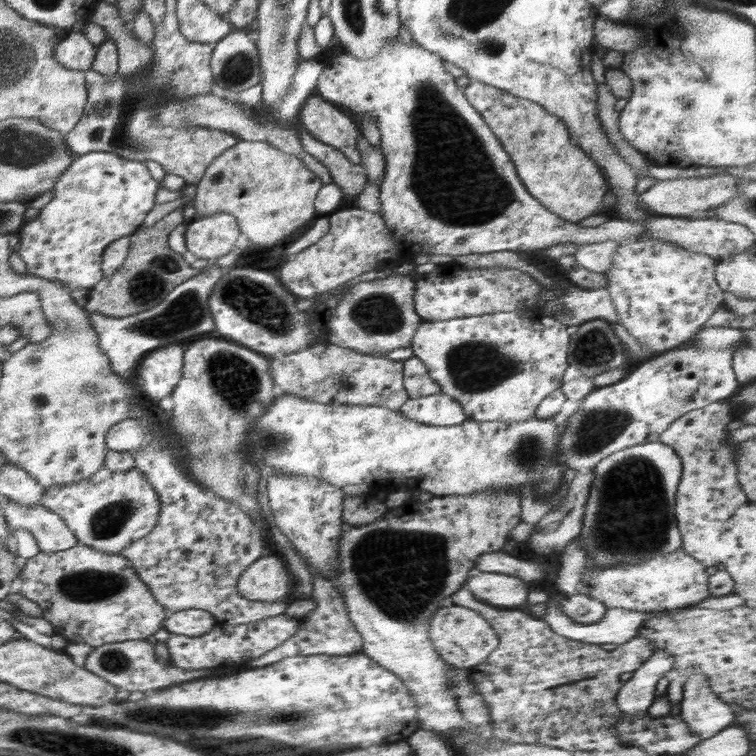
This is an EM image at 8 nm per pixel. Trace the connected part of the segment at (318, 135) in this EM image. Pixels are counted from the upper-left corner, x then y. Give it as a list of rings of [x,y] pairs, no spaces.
[[[312,94],[301,108],[300,120],[316,140],[339,150],[352,164],[361,162],[357,149],[359,130],[354,120],[339,107]]]

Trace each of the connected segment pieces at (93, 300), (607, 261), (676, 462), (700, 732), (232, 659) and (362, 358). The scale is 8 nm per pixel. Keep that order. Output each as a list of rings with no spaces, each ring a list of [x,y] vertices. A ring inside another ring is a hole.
[[[192,203],[176,208],[152,227],[141,225],[129,235],[128,257],[122,266],[110,279],[103,278],[89,290],[88,303],[84,307],[87,314],[100,313],[106,317],[122,318],[144,312],[160,304],[176,286],[204,271],[192,267],[180,253],[168,247],[169,234],[185,222],[182,212],[189,205]]]
[[[613,241],[582,245],[574,255],[575,262],[582,269],[606,274],[612,265],[612,255],[616,253],[616,248],[618,243]]]
[[[658,440],[620,449],[603,458],[593,473],[595,479],[589,488],[583,526],[577,536],[590,565],[598,568],[627,565],[681,548],[675,496],[682,463],[671,446]]]
[[[692,673],[683,684],[683,699],[677,712],[680,713],[683,722],[690,727],[690,732],[694,732],[703,740],[732,724],[736,713],[711,689],[709,678],[700,673]]]
[[[279,614],[272,618],[250,622],[241,625],[221,625],[211,628],[201,635],[184,636],[174,634],[165,642],[169,650],[172,665],[179,669],[200,670],[215,669],[223,666],[239,668],[245,666],[251,660],[260,658],[266,652],[280,646],[299,630],[299,619]]]
[[[330,342],[312,344],[301,351],[270,361],[275,397],[293,394],[320,404],[374,404],[390,410],[399,410],[410,399],[404,389],[403,368],[403,361],[364,354]]]

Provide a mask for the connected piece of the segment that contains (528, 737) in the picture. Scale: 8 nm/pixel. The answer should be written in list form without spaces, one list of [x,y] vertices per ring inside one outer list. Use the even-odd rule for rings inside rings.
[[[464,588],[458,589],[454,594],[451,594],[453,604],[465,606],[470,610],[475,610],[478,614],[481,614],[489,623],[490,626],[496,631],[499,638],[497,647],[490,653],[490,656],[486,658],[484,662],[468,668],[469,677],[474,683],[476,690],[483,696],[484,702],[490,706],[490,716],[492,718],[492,733],[494,738],[498,738],[501,742],[508,743],[524,743],[524,744],[539,744],[540,746],[554,746],[554,748],[562,748],[562,750],[612,750],[612,748],[618,748],[618,734],[614,732],[615,728],[612,728],[613,724],[618,722],[617,716],[622,713],[619,712],[619,708],[615,703],[615,696],[618,694],[620,686],[624,682],[629,674],[633,673],[637,668],[642,666],[643,662],[646,662],[652,653],[655,652],[655,646],[647,638],[636,636],[631,638],[628,642],[618,645],[615,650],[604,650],[598,644],[590,644],[578,640],[572,640],[566,638],[560,634],[556,634],[547,624],[543,618],[530,616],[520,610],[514,610],[512,608],[506,609],[505,607],[497,607],[494,605],[486,604],[478,600],[469,590]],[[606,714],[608,716],[608,722],[606,720],[600,720],[600,716]]]

